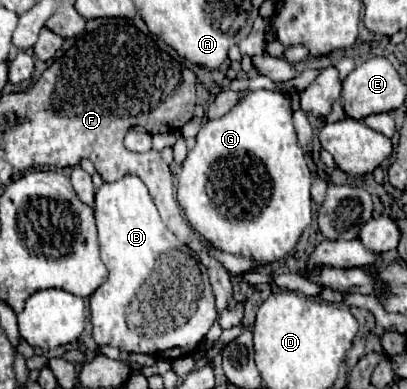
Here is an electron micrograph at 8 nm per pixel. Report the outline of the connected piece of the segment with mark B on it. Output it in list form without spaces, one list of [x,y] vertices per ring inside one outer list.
[[[124,177],[124,179],[118,179],[114,183],[104,183],[98,191],[96,191],[96,205],[94,205],[94,211],[96,211],[96,225],[98,225],[98,239],[100,239],[100,255],[102,255],[102,261],[108,269],[108,279],[106,283],[90,297],[90,323],[92,323],[92,331],[94,331],[94,341],[98,345],[112,345],[112,347],[118,347],[122,351],[128,351],[128,353],[146,353],[146,355],[154,355],[154,357],[162,357],[162,355],[168,355],[170,351],[178,349],[180,355],[192,355],[194,349],[198,349],[198,345],[204,341],[210,325],[216,321],[216,309],[214,309],[214,293],[212,293],[212,287],[210,287],[210,281],[208,281],[208,275],[206,275],[206,269],[200,265],[198,257],[180,241],[176,241],[176,237],[172,233],[168,233],[168,227],[162,223],[160,215],[158,215],[158,209],[152,201],[152,197],[148,195],[148,189],[146,185],[142,183],[142,179],[138,177]]]

